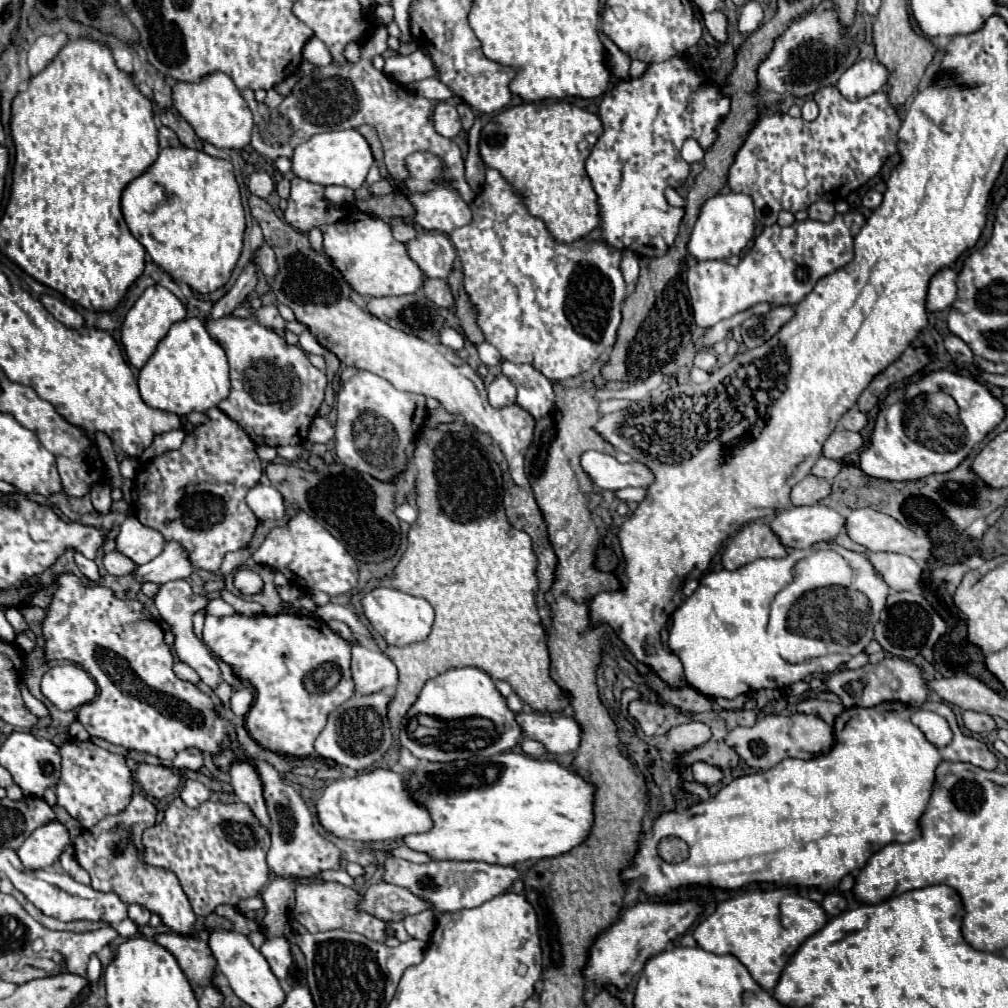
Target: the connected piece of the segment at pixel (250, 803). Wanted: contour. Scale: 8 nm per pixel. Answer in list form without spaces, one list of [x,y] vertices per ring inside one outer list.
[[[249,760],[235,762],[231,766],[229,776],[231,776],[231,786],[235,790],[237,800],[255,814],[255,818],[261,822],[263,828],[271,830],[271,820],[263,800],[263,786],[261,786],[261,780],[257,778],[255,766]]]

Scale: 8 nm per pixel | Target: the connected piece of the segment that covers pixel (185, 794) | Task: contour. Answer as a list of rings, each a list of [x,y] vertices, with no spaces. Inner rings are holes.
[[[187,780],[185,786],[183,786],[183,790],[181,790],[181,800],[183,800],[187,806],[191,806],[191,808],[197,808],[197,806],[201,806],[203,802],[207,802],[209,796],[211,796],[211,790],[205,788],[205,786],[203,786],[201,782],[197,782],[197,780]]]

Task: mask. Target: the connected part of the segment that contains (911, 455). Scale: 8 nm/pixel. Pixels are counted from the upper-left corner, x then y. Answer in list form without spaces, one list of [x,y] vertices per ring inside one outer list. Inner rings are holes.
[[[933,370],[921,380],[911,382],[911,386],[901,386],[889,392],[869,434],[869,444],[861,450],[859,468],[867,476],[883,480],[917,480],[929,474],[949,472],[957,468],[967,458],[971,448],[979,444],[1003,418],[1005,406],[991,396],[981,382],[949,370]]]

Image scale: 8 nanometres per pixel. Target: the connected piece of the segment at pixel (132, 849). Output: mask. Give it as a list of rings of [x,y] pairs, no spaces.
[[[135,794],[131,804],[121,814],[105,816],[99,824],[89,830],[83,830],[75,838],[75,858],[79,866],[89,872],[95,890],[115,892],[125,904],[139,904],[151,914],[161,916],[163,924],[171,932],[177,932],[179,936],[189,936],[195,930],[197,916],[189,900],[185,898],[177,876],[169,874],[169,870],[157,870],[155,866],[145,864],[141,858],[141,834],[145,828],[155,824],[155,814],[157,812],[151,800],[145,794]]]

